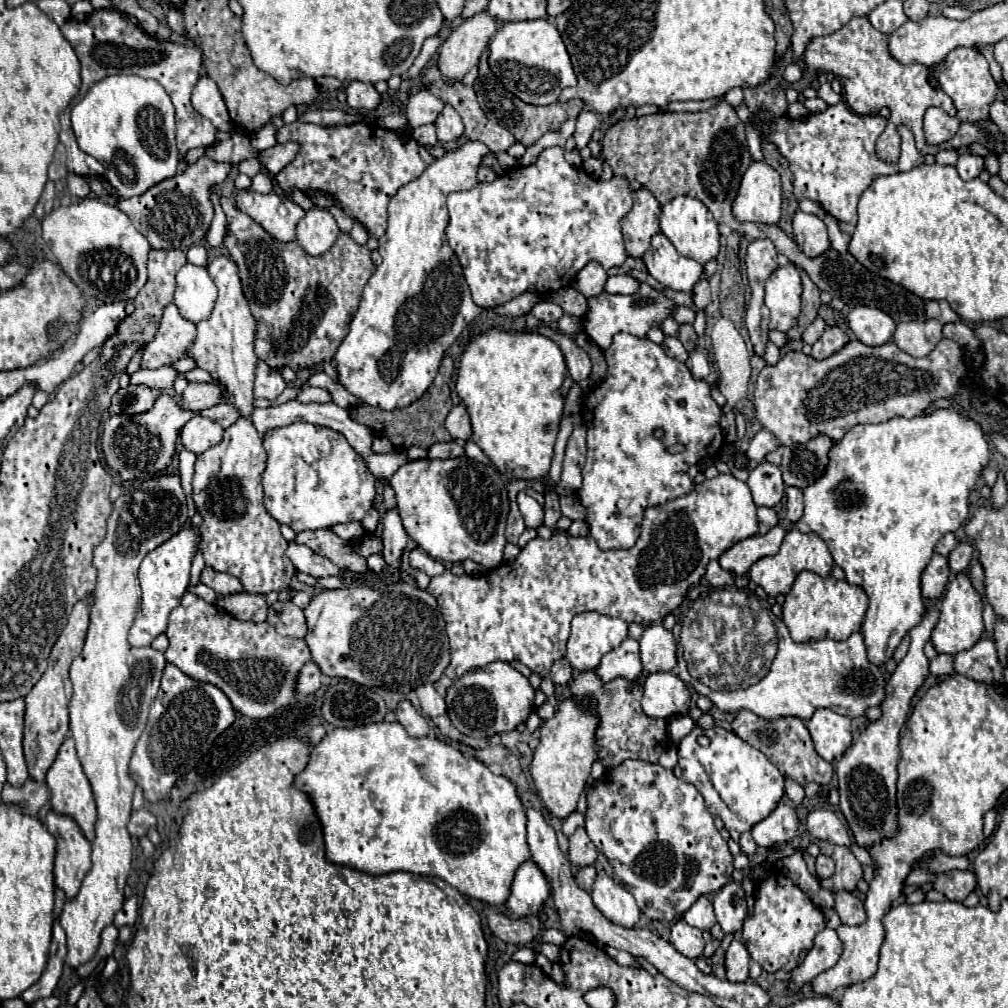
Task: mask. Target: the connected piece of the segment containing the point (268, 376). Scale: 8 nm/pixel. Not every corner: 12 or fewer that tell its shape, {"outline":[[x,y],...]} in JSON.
{"outline":[[257,363],[255,397],[277,399],[287,387],[279,369]]}

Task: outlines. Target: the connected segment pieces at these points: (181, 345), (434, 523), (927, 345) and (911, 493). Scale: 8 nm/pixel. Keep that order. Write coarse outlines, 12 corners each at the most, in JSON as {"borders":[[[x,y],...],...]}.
{"borders":[[[173,303],[157,337],[143,351],[141,369],[187,357],[197,335]],[[409,461],[391,477],[407,535],[441,563],[502,563],[493,465]],[[935,319],[899,323],[893,341],[925,357],[941,341]],[[959,409],[855,425],[795,523],[865,589],[871,663],[989,463]]]}

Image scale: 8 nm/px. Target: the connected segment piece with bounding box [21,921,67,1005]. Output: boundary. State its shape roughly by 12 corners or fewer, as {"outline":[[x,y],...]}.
{"outline":[[53,923],[45,973],[21,999],[31,1005],[51,997],[63,969],[65,933]]}

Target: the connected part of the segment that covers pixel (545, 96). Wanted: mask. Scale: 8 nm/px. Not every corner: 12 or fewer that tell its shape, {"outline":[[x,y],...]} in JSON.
{"outline":[[549,19],[505,23],[489,67],[521,101],[577,83]]}

